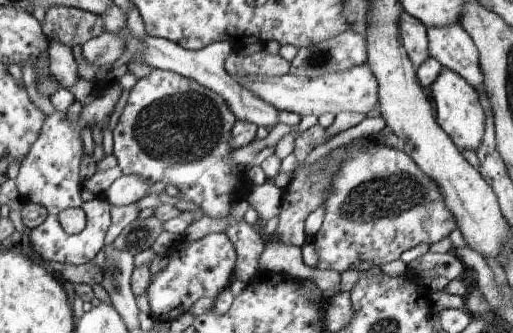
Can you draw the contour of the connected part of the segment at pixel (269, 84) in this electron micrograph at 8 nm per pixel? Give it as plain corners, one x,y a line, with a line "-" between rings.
366,64
351,67
347,71
335,71
318,76
296,76
293,73
282,77
267,77
267,79
234,79
243,89
255,93
277,111
288,111
300,116
315,115
319,117
325,113
335,115
341,112
358,112
367,114
378,103
378,83
373,77
370,67

